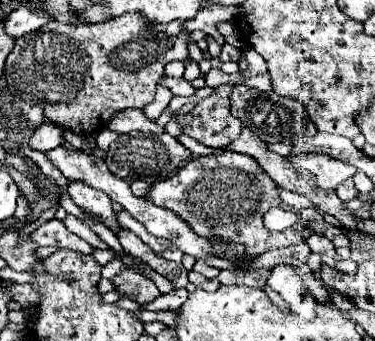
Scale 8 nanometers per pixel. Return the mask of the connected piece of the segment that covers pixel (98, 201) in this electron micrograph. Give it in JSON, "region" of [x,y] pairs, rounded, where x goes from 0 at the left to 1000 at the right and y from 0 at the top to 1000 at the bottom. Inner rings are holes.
{"region":[[[189,531],[184,572],[221,619],[275,636],[285,666],[301,672],[312,660],[307,625],[296,613],[296,584],[280,566],[264,566],[264,554],[243,554],[237,543],[221,543],[221,531]]]}

